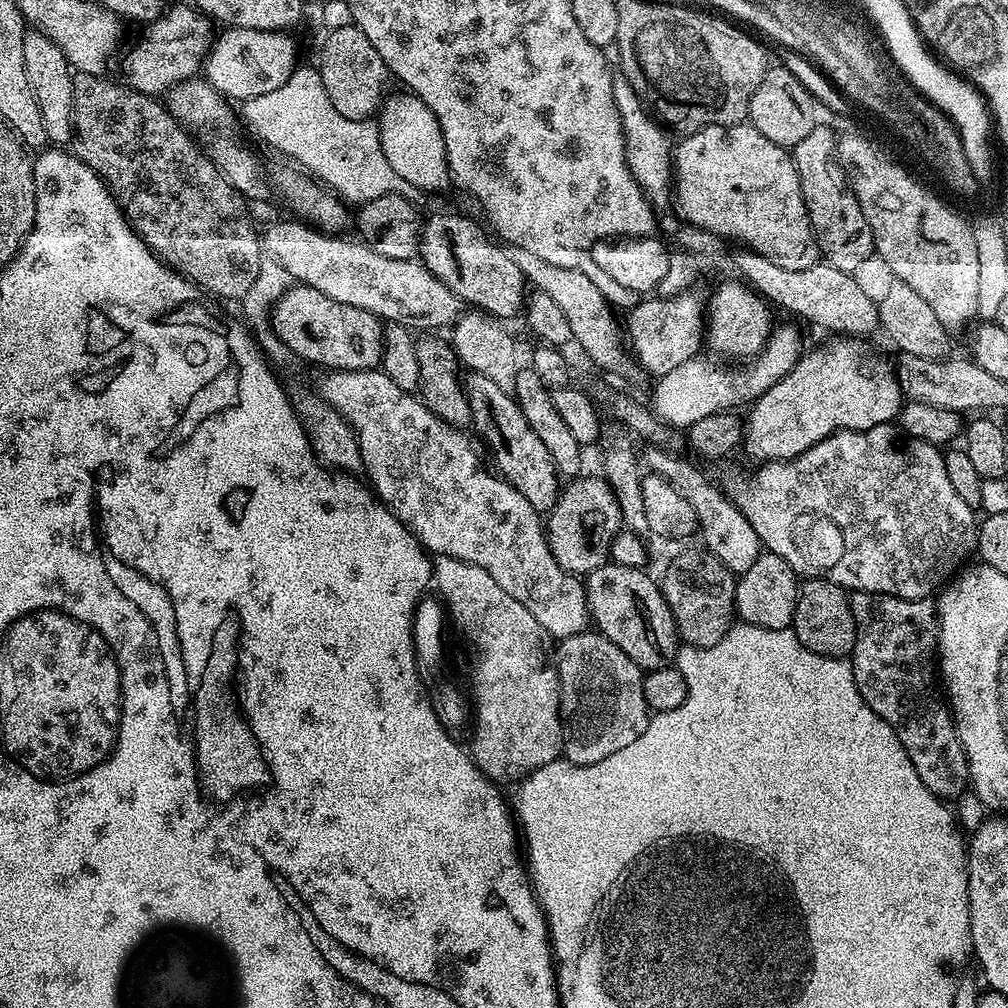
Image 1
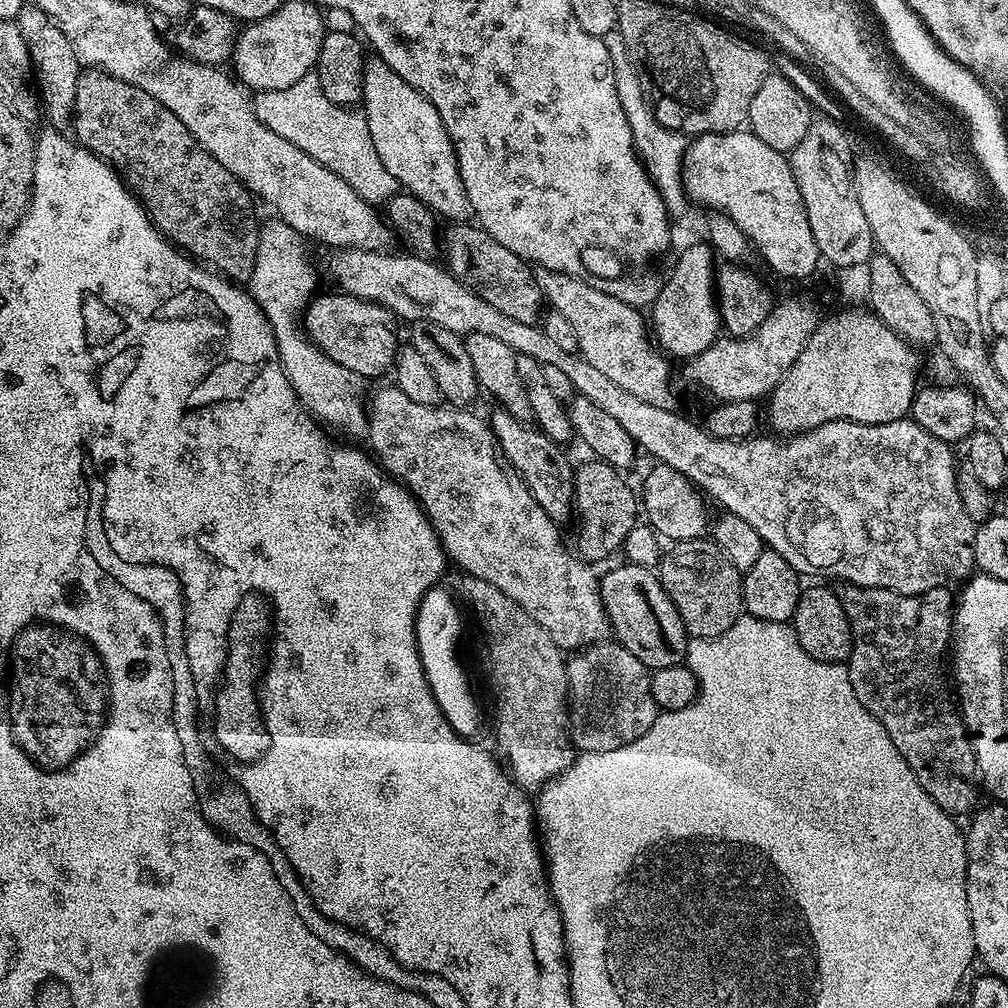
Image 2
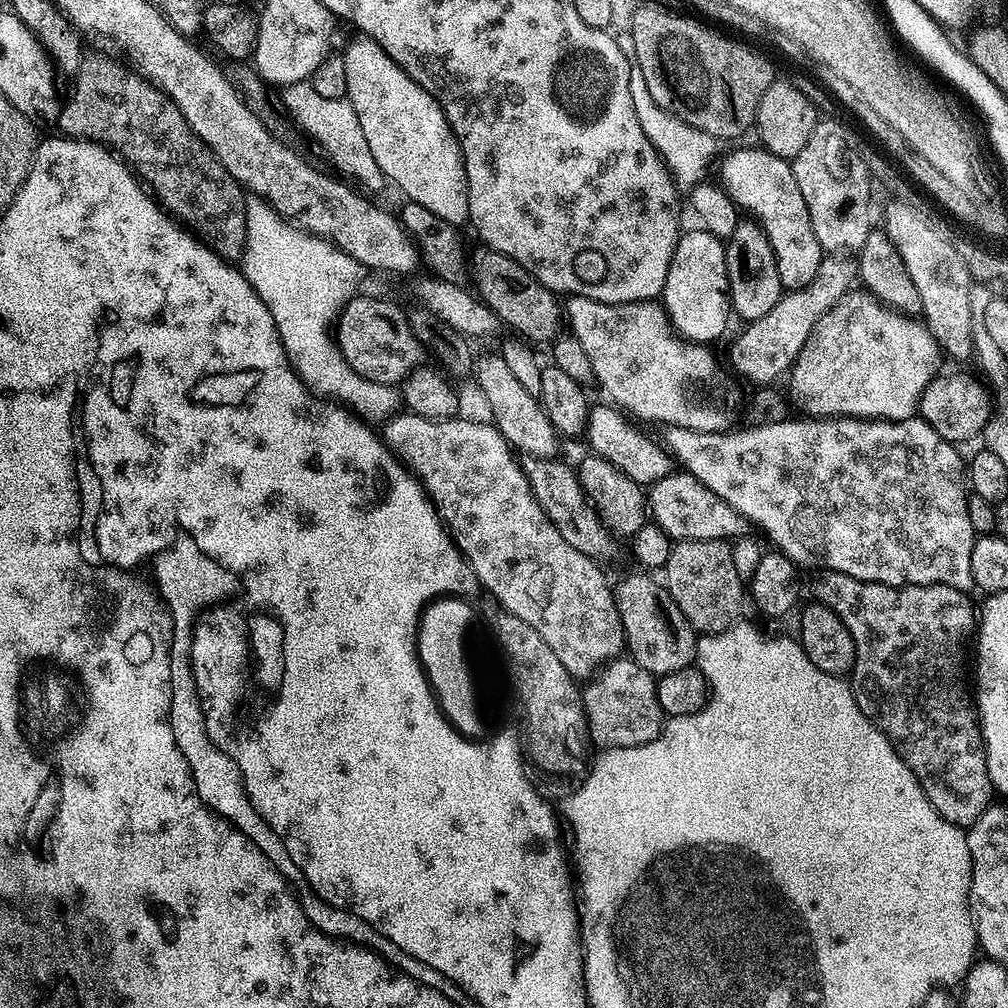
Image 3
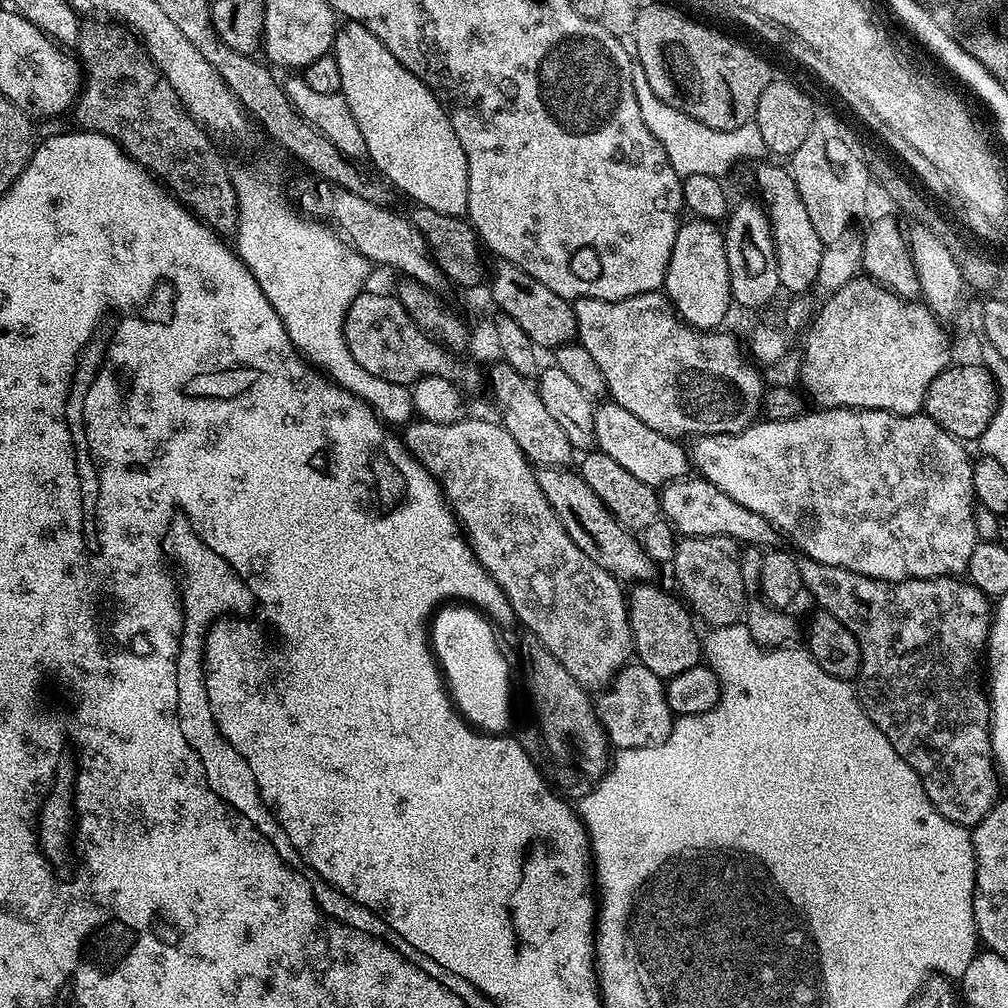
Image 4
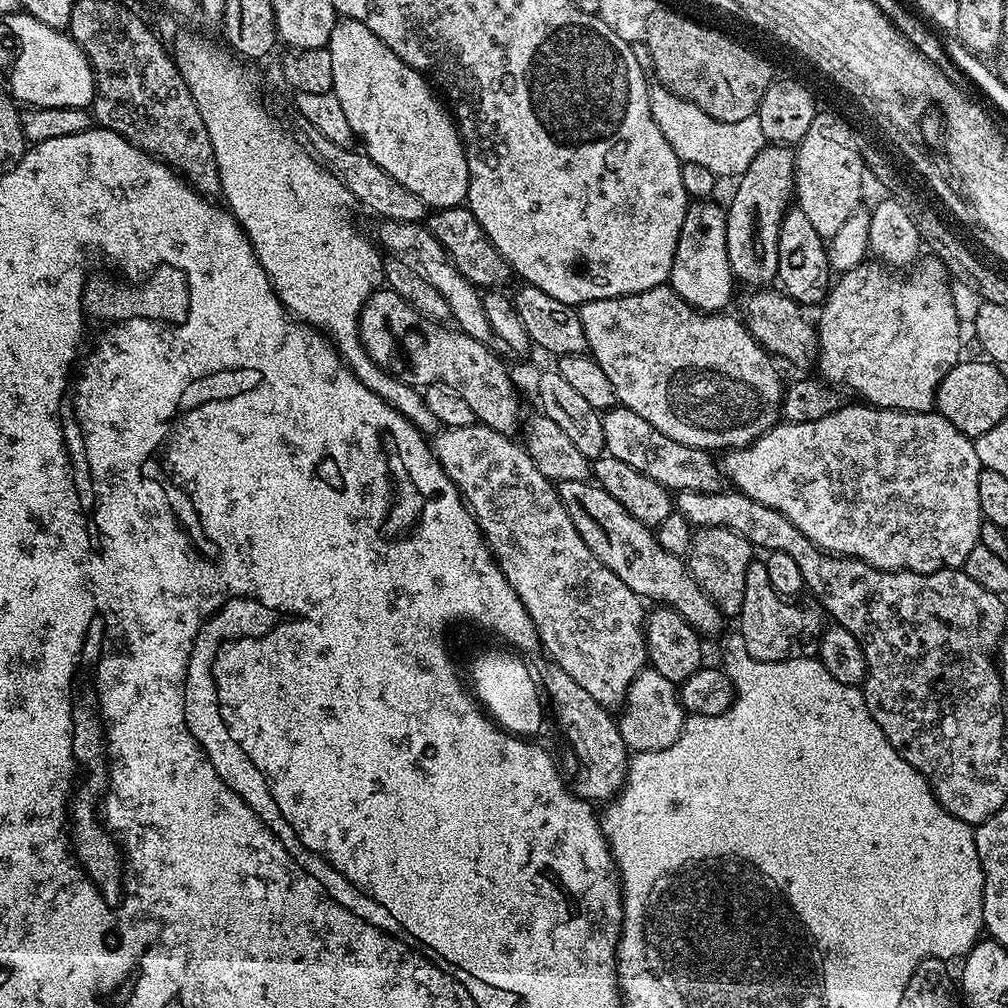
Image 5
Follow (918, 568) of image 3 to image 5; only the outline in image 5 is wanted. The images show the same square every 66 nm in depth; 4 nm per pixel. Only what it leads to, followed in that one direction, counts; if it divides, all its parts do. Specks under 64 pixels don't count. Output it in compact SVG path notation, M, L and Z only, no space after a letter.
M864 402L845 403L844 407L836 412L826 414L826 418L818 418L818 422L802 422L801 424L789 424L781 422L775 428L771 428L766 434L758 437L753 444L747 444L744 448L733 448L722 460L722 472L725 477L732 479L731 487L737 492L746 494L762 506L770 506L770 510L778 510L806 538L810 538L812 544L817 544L825 552L831 552L833 556L853 556L876 568L884 568L887 572L937 572L943 568L963 569L970 550L980 543L980 526L982 517L978 506L978 478L982 467L973 437L962 434L939 412L897 412L894 408L877 408Z

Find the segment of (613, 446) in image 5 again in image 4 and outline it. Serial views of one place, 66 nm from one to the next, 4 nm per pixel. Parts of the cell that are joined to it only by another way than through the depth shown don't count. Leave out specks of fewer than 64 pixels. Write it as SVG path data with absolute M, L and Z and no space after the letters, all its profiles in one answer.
M615 402L597 403L594 414L594 434L596 435L596 448L599 451L610 454L610 458L614 458L614 462L618 462L622 470L634 474L634 478L646 482L651 488L659 490L664 485L689 475L689 449L685 445L683 448L680 445L683 443L679 439L666 436L663 432L646 426L646 422L630 414L626 406Z

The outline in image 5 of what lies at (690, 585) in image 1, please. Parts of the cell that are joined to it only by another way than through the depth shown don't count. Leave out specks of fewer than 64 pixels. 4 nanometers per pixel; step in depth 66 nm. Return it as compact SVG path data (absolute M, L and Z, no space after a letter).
M702 528L692 537L692 545L686 557L686 563L692 577L700 583L702 590L709 598L720 607L725 617L739 617L742 610L742 594L746 594L746 570L754 559L752 543L742 534L729 528Z

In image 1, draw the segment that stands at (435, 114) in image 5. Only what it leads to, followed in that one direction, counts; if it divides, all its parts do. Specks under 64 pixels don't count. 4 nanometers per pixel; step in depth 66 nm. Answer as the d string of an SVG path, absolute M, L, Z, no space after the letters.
M411 94L403 95L396 96L393 100L391 97L380 106L378 127L382 154L386 154L386 162L394 166L394 174L402 177L409 189L421 188L424 192L440 192L450 184L450 173L438 118L434 118L434 110L430 110L426 102Z

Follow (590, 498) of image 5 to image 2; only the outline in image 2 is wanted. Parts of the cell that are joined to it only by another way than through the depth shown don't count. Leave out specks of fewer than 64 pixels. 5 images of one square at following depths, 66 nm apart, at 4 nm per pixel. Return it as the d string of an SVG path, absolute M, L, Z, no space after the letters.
M496 410L492 420L490 419L490 427L496 436L496 441L500 443L501 454L508 459L512 469L530 490L534 502L538 502L538 506L542 506L542 510L546 510L546 514L557 526L564 526L568 519L571 521L574 516L576 481L574 464L564 457L565 449L554 443L543 432L503 410Z

